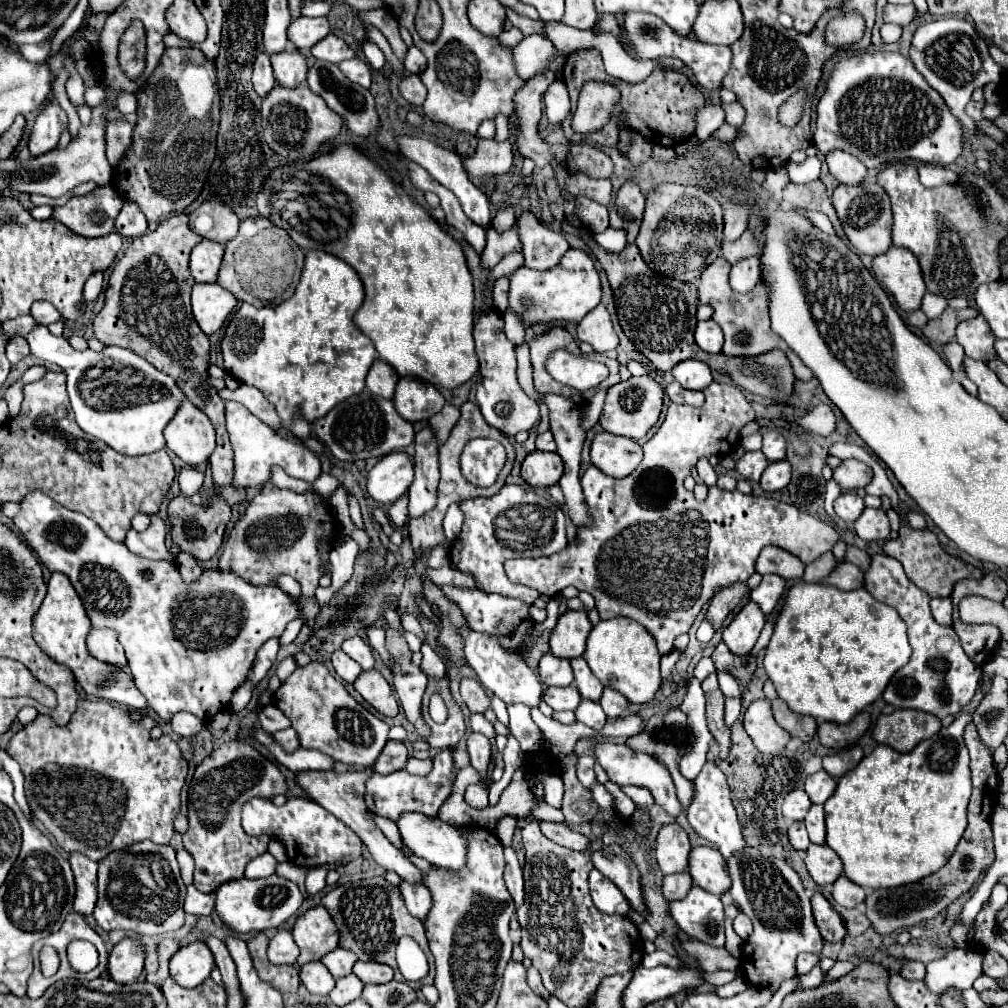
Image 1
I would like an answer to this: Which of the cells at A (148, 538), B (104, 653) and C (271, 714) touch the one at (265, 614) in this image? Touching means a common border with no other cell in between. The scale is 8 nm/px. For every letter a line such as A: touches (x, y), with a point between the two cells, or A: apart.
A: touches (145, 556)
B: touches (117, 639)
C: apart

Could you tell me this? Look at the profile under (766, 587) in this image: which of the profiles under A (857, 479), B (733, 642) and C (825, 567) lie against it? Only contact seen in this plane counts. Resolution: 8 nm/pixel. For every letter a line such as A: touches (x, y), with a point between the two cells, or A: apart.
A: apart
B: touches (758, 606)
C: apart

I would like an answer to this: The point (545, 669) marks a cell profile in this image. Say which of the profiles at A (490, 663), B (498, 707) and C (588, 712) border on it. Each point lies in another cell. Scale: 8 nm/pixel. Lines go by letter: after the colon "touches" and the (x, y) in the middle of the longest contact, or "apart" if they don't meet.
A: touches (540, 680)
B: apart
C: apart

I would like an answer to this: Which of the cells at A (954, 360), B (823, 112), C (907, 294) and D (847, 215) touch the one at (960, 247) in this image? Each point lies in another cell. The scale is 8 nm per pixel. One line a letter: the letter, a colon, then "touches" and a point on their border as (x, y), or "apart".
A: apart
B: touches (888, 163)
C: touches (918, 262)
D: touches (891, 208)

